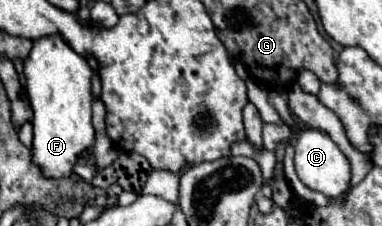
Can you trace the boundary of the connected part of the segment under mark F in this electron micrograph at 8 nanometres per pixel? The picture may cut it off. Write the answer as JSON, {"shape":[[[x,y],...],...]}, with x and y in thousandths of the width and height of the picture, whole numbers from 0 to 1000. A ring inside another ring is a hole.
{"shape":[[[110,164],[89,181],[79,252],[63,270],[68,412],[84,473],[84,721],[120,792],[173,792],[204,704],[246,650],[241,562],[241,305],[220,252],[194,235],[162,164]]]}

